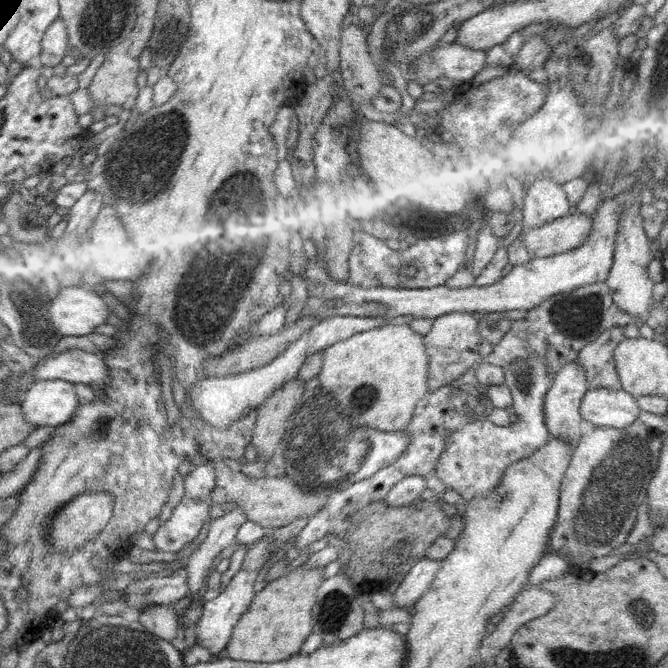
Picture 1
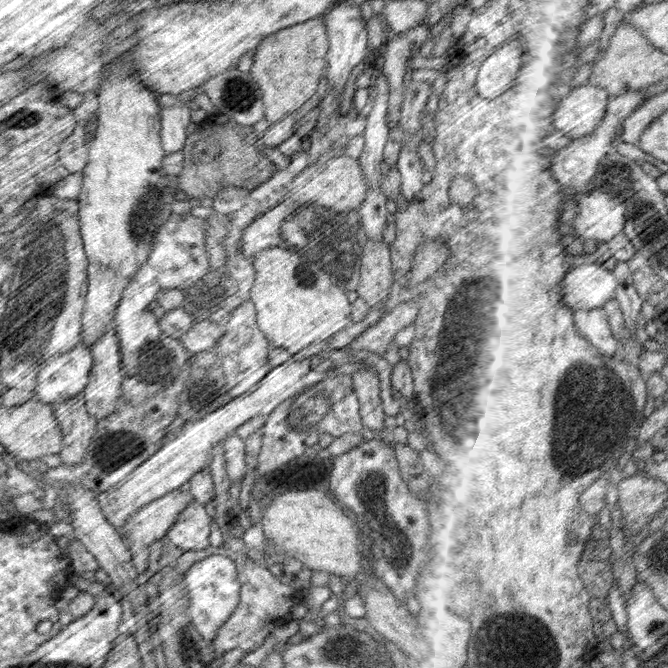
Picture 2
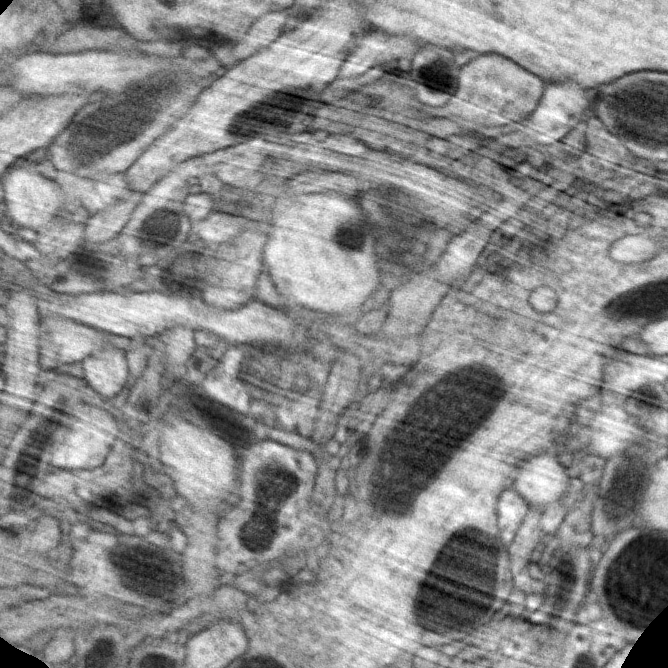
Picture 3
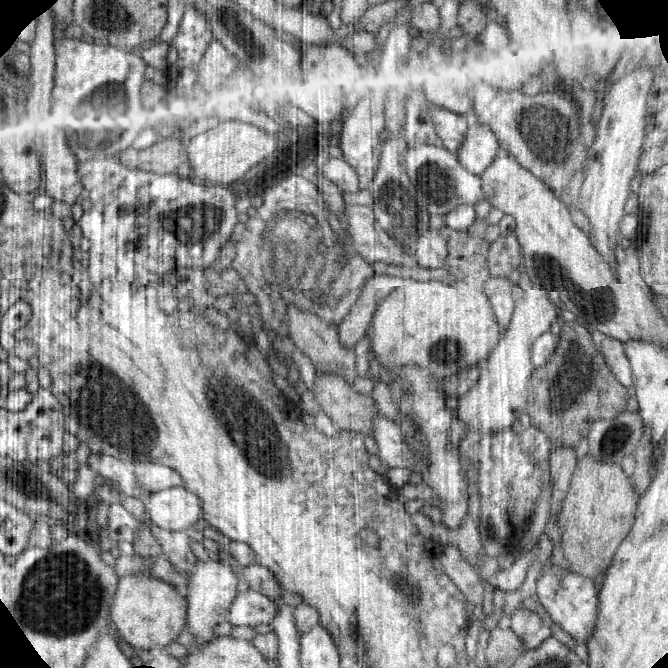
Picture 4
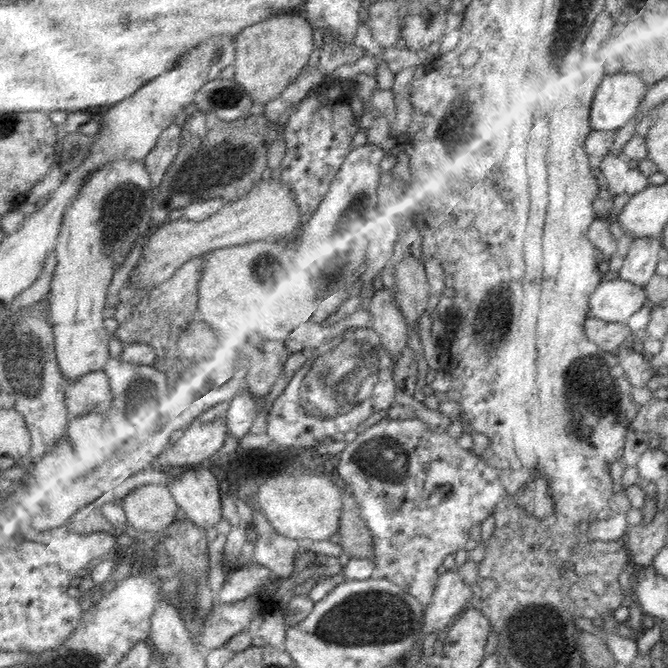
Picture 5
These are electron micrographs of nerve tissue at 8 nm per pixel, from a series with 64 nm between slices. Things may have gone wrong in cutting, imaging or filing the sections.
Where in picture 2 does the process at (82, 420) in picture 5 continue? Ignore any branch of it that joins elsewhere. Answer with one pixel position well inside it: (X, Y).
(104, 393)

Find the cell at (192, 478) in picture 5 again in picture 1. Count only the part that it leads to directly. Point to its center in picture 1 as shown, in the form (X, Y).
(544, 200)

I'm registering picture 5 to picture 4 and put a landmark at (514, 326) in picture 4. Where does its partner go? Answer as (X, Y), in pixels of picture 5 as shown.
(204, 246)

